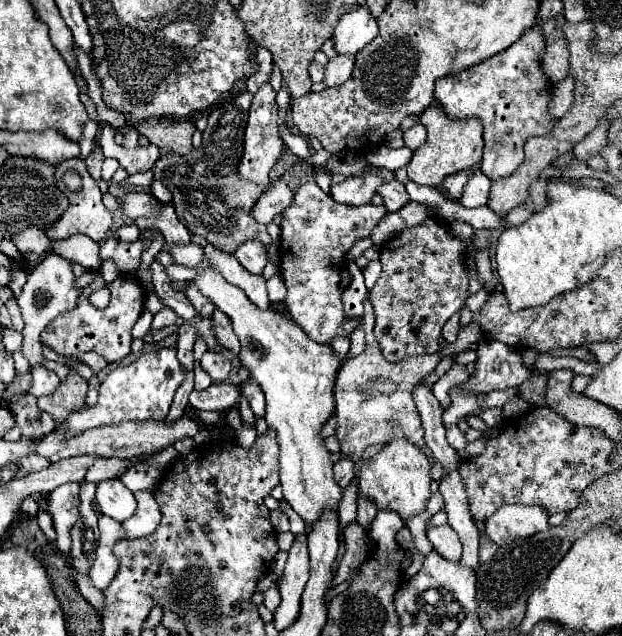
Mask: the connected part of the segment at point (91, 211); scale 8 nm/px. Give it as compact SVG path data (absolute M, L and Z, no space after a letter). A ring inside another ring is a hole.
M67 159L67 161L63 161L61 165L57 165L55 181L57 181L59 189L63 173L69 171L69 169L77 171L77 173L83 177L83 189L81 189L79 193L71 193L71 191L65 191L65 189L63 189L63 193L65 193L67 199L69 199L69 207L67 207L67 211L65 211L55 223L51 223L51 227L45 227L43 231L45 231L45 235L47 235L49 239L67 239L67 237L71 237L71 235L75 235L75 233L83 233L83 235L91 237L93 241L101 241L101 239L107 237L107 233L109 233L109 229L111 229L111 223L113 223L113 221L111 221L111 211L103 205L103 201L101 201L101 191L99 191L99 187L97 187L97 181L91 179L91 175L89 175L87 165L85 165L83 159Z

